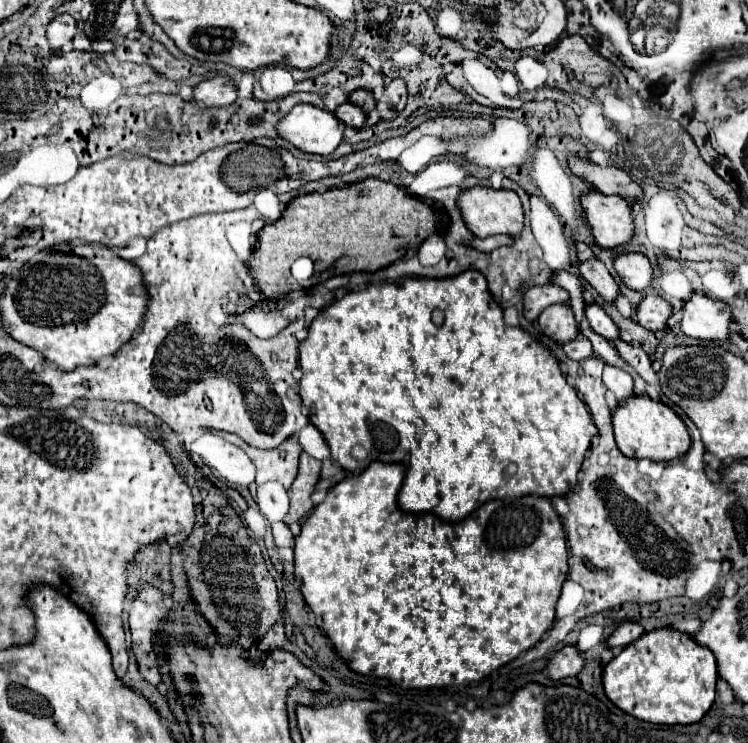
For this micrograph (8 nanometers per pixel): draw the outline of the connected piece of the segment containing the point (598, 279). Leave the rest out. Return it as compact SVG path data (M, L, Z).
M592 257L590 261L580 263L580 273L604 297L604 301L614 303L618 299L618 295L620 295L618 283L612 279L612 275L608 273L608 269L604 267L602 261Z

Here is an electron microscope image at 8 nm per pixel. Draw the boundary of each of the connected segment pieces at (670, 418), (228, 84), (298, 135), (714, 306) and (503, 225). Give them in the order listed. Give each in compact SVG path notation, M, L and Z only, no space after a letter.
M630 397L622 403L612 415L614 435L618 449L626 457L650 459L654 463L670 463L676 457L682 457L690 449L690 435L684 421L664 403L656 403L650 397Z
M216 75L204 79L200 85L194 87L194 101L206 107L230 105L234 99L238 99L238 89L228 75Z
M296 105L278 123L278 133L306 153L330 155L342 141L346 125L332 113L314 105Z
M694 295L690 301L686 301L680 321L682 331L688 337L718 345L730 341L732 323L732 307L724 301L716 301L704 295Z
M472 187L462 197L458 197L458 207L462 209L462 217L468 225L468 229L476 237L492 237L498 233L518 235L524 229L524 209L522 201L514 191L506 189L490 189L490 187Z

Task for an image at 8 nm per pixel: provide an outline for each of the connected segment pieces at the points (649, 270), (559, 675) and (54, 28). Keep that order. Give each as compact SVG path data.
M626 253L616 257L614 267L620 279L634 291L646 293L654 281L654 267L642 253Z
M566 645L560 651L556 651L556 655L550 659L548 663L548 675L550 679L558 681L570 675L578 675L584 667L584 657L582 653L574 647L574 645Z
M58 15L50 21L46 37L50 41L50 47L54 51L62 49L64 43L68 43L74 37L74 29L76 29L76 19L72 15Z

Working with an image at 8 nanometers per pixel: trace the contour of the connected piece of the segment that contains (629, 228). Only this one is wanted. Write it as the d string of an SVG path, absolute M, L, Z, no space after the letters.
M596 191L582 197L582 207L600 247L616 249L632 241L634 217L626 199L618 195L602 195Z

